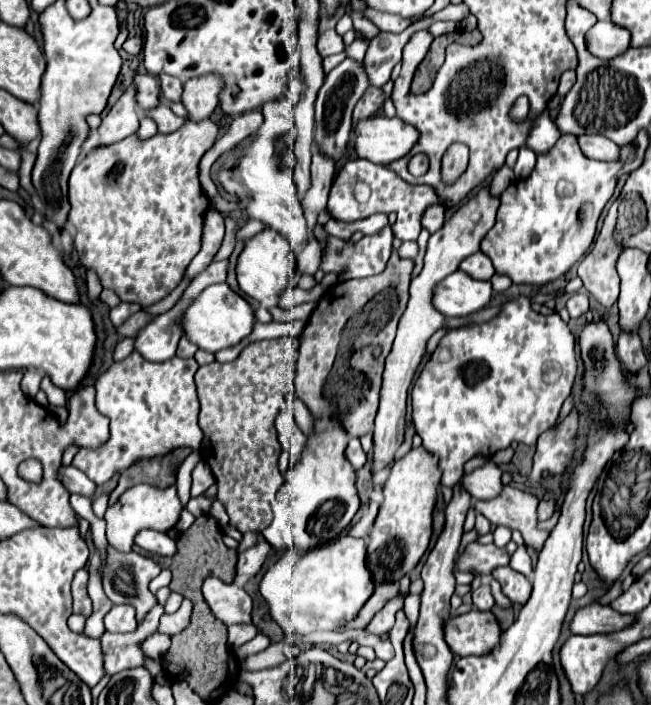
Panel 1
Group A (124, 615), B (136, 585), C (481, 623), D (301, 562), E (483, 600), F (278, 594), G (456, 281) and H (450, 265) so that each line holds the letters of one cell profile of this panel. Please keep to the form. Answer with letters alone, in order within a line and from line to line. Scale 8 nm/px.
A
B
C
D F
E
G
H

